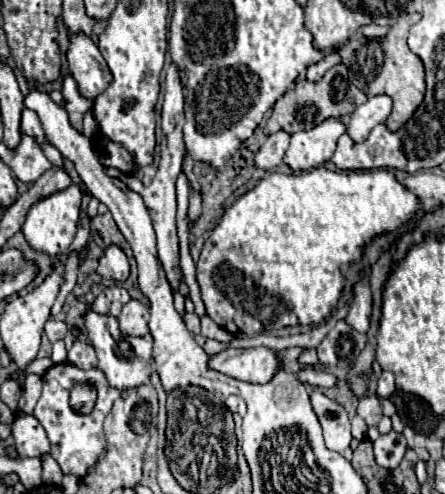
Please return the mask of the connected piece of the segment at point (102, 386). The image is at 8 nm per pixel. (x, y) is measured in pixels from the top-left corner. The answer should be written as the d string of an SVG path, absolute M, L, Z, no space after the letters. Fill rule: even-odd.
M72 363L52 365L42 375L42 383L44 383L44 389L42 389L42 397L36 403L34 417L40 421L40 425L48 433L50 447L52 447L50 453L58 461L64 475L72 473L76 477L86 477L104 455L106 437L104 437L102 423L104 423L104 417L110 413L112 403L120 397L120 393L118 393L118 389L110 389L110 385L106 385L106 377L100 369L84 371ZM76 383L90 383L98 391L94 409L90 413L76 413L70 407L70 391Z

